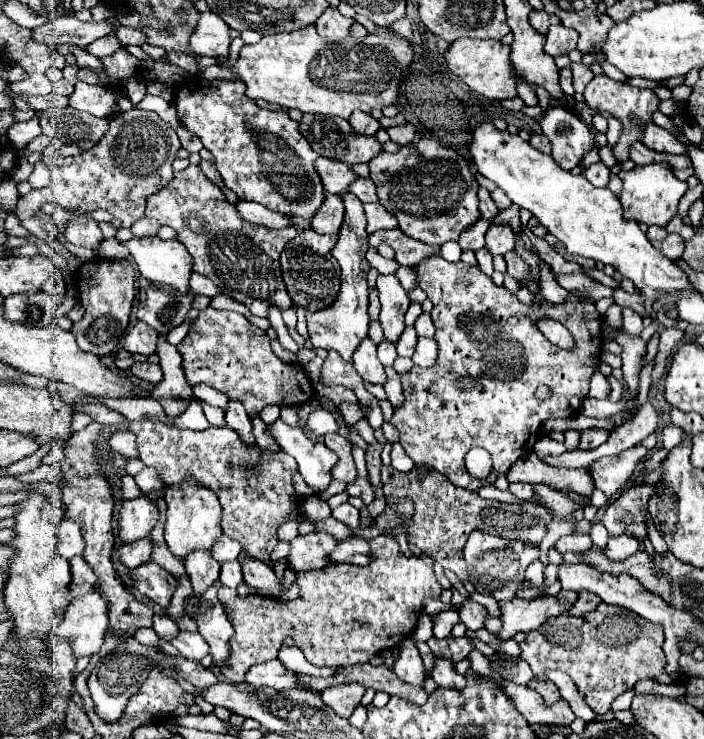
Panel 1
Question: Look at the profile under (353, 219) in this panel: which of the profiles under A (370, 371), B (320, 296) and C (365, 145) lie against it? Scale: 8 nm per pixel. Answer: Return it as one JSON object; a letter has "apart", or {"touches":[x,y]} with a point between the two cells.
{"A":{"touches":[357,348]},"B":{"touches":[340,279]},"C":"apart"}

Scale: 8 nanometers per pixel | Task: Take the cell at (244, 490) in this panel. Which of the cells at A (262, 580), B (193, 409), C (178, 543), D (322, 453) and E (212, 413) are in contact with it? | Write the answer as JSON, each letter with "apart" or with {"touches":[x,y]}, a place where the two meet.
{"A":{"touches":[256,558]},"B":{"touches":[188,429]},"C":{"touches":[210,490]},"D":{"touches":[291,457]},"E":{"touches":[218,426]}}

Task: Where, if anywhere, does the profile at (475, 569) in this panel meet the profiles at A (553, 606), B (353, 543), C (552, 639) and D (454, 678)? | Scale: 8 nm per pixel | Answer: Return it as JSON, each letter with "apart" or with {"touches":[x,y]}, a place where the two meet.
{"A":{"touches":[507,600]},"B":"apart","C":"apart","D":"apart"}

